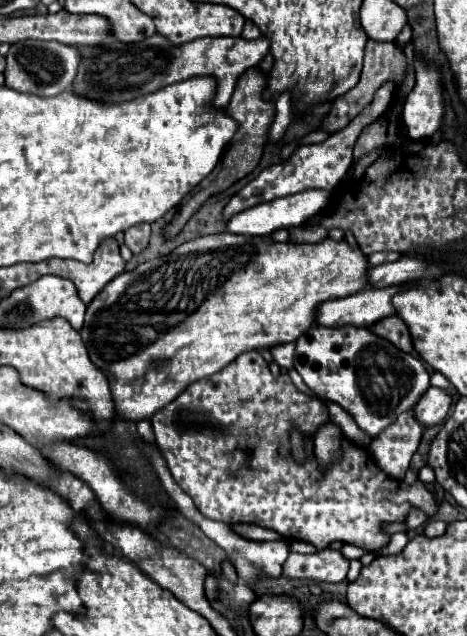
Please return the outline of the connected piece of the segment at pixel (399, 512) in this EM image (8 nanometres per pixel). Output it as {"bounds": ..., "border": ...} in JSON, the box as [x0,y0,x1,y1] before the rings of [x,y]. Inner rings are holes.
{"bounds":[151,351,435,549],"border":[[[257,351],[243,353],[223,371],[195,381],[151,419],[155,441],[175,483],[207,519],[229,525],[253,523],[285,539],[311,543],[315,549],[325,549],[335,541],[379,549],[389,541],[381,533],[381,523],[403,521],[409,507],[419,507],[429,517],[435,515],[435,497],[421,481],[405,485],[387,477],[367,451],[351,443],[343,447],[343,459],[323,475],[315,459],[305,459],[305,465],[299,467],[291,457],[289,429],[295,425],[311,435],[327,421],[325,403],[301,393],[289,375],[273,379],[269,365]],[[167,423],[173,425],[173,431],[165,431]],[[243,437],[251,445],[255,473],[231,477],[227,465],[231,465],[235,445],[243,445]]]}

